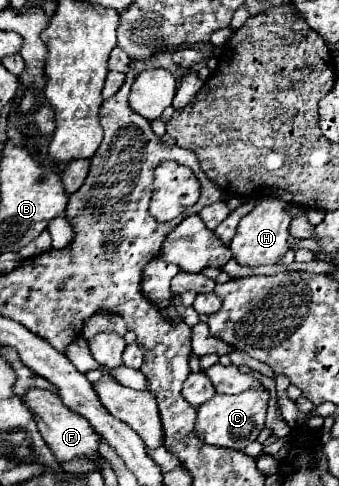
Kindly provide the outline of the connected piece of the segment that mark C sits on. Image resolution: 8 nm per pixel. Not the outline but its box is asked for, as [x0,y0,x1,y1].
[196,386,270,450]

